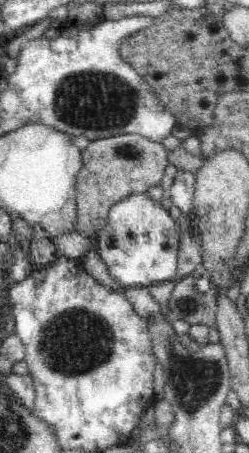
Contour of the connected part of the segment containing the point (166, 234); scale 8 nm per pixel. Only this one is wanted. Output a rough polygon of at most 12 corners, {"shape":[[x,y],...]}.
{"shape":[[145,193],[110,209],[98,253],[122,289],[177,276],[179,224]]}

